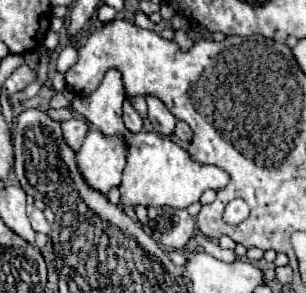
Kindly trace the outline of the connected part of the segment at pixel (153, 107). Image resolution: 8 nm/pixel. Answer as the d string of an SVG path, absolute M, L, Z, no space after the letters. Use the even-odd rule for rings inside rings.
M148 96L146 102L148 102L148 118L152 122L154 132L158 132L160 136L166 136L166 138L172 136L174 128L176 128L176 118L170 114L170 110L158 98Z

